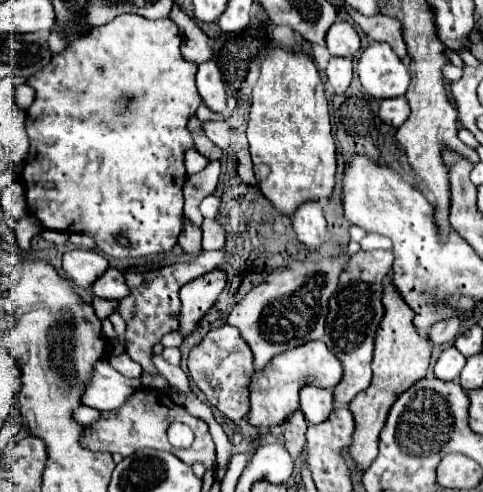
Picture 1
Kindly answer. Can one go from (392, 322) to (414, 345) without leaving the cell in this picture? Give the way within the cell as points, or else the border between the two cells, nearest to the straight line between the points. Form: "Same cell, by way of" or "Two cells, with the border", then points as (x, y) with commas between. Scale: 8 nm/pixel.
Same cell, by way of (402, 332)

